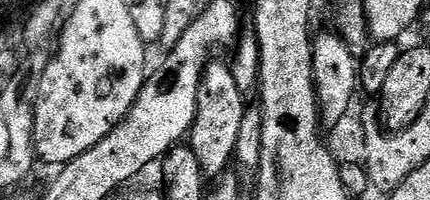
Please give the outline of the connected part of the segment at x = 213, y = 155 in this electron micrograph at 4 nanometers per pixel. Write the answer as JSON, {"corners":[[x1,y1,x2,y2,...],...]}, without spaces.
{"corners":[[207,64,202,72,202,80,198,83,196,118,188,133,188,147,196,154,200,170,206,177,221,178,227,175,236,150,236,138,240,135,240,122,244,122,247,110,247,97,240,94,236,78,232,78,230,64]]}

